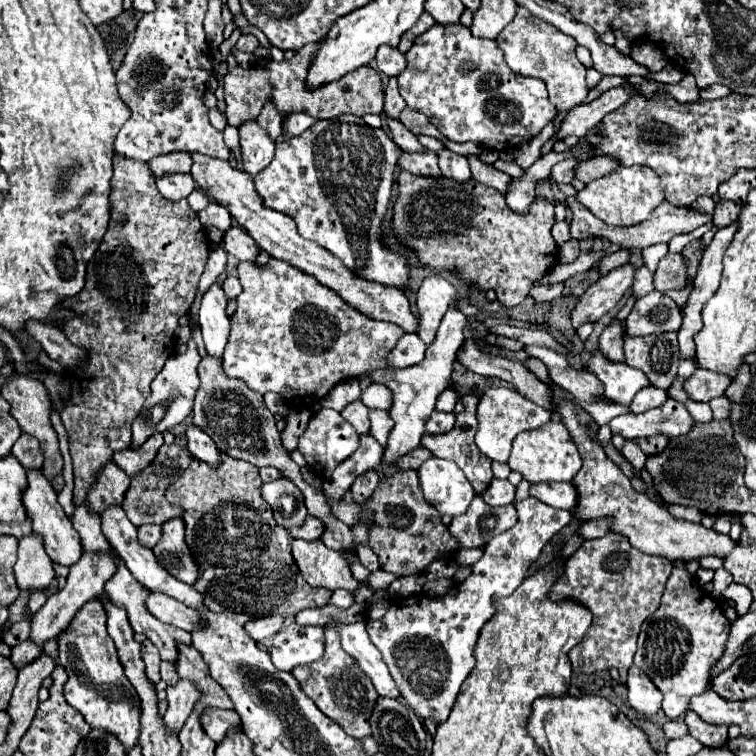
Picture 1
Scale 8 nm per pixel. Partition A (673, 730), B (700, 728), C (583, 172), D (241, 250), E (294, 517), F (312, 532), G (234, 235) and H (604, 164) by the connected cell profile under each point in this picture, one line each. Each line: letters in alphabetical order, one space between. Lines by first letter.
A
B
C H
D G
E
F

